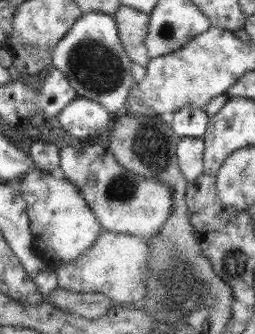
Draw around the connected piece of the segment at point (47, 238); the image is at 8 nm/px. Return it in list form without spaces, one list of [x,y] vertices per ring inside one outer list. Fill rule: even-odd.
[[[33,168],[23,175],[19,191],[27,204],[30,232],[37,251],[50,265],[63,266],[79,258],[79,255],[83,255],[93,246],[93,242],[103,230],[81,192],[62,175],[52,175],[39,168]]]

